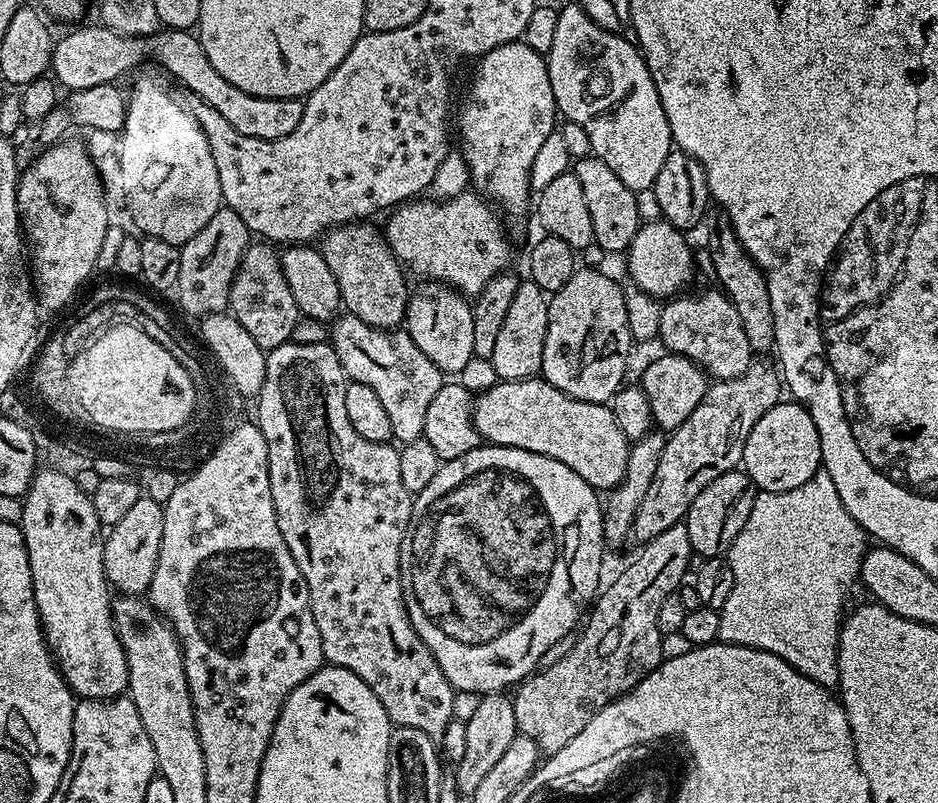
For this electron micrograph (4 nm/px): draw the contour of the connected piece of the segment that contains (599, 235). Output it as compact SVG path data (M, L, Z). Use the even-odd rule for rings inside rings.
M594 155L575 161L574 171L586 197L586 207L590 210L590 222L594 222L594 244L604 252L627 253L629 246L634 242L634 234L638 234L642 223L636 193Z

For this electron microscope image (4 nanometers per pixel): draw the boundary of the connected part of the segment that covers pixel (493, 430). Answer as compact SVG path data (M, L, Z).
M533 378L530 380L501 380L500 383L494 385L489 392L479 393L479 395L475 397L472 405L472 421L480 437L487 441L489 445L502 448L517 448L518 450L530 450L534 454L542 454L546 458L554 458L558 462L570 466L570 470L574 470L574 474L578 474L578 478L582 478L590 487L597 490L611 490L615 488L616 485L623 482L624 475L628 469L628 450L630 442L622 434L622 429L618 426L618 422L614 422L614 414L612 413L611 407L609 407L608 404L582 402L581 400L570 398L565 392L558 390L543 378Z

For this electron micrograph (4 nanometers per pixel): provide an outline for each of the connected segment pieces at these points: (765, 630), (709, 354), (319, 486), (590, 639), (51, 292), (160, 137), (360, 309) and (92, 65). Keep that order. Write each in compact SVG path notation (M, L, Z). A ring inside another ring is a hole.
M819 470L808 482L803 482L802 486L782 493L757 491L754 510L750 510L750 518L746 518L746 526L742 526L742 534L738 534L738 538L726 553L726 558L734 570L734 590L730 590L730 598L726 598L726 606L718 609L720 613L720 640L726 644L757 648L763 652L774 654L785 660L790 666L794 666L794 670L806 674L806 678L818 682L818 686L829 690L835 689L840 683L838 649L840 648L840 626L846 612L844 599L847 598L852 583L854 585L857 583L860 567L864 561L864 553L868 551L869 547L870 540L864 527L858 522L854 522L854 518L850 518L846 506L842 506L842 498L838 498L838 490L834 490L834 478L830 478L828 472Z
M716 286L705 292L692 291L671 297L661 307L659 343L664 343L671 355L693 360L713 381L746 374L748 367L754 363L754 353L750 341L746 339L742 318L738 318L738 310L734 310L731 298Z
M296 343L283 344L267 353L266 378L262 382L262 390L255 401L257 404L254 420L266 438L268 469L270 470L270 494L274 502L274 514L278 522L278 530L282 530L282 538L306 582L306 590L310 598L310 610L314 614L314 622L318 626L318 634L322 638L324 659L329 665L345 668L358 674L358 678L362 678L362 682L366 682L366 686L370 686L370 690L374 690L378 702L382 702L388 717L393 722L398 722L399 727L422 730L422 734L426 734L432 740L443 741L446 726L453 719L452 711L454 710L456 692L452 683L446 678L446 674L442 674L442 666L438 666L438 662L434 658L434 654L430 654L426 642L422 642L422 638L418 638L404 605L404 591L400 581L400 548L404 544L406 529L414 511L414 496L413 493L406 490L406 486L402 486L402 474L398 467L399 451L395 447L392 449L391 443L379 444L378 442L370 442L370 438L362 438L362 434L358 434L358 430L354 430L354 426L350 426L350 418L346 418L346 377L338 362L338 354L332 348L331 343Z
M681 522L670 526L670 530L662 530L658 538L643 545L639 551L632 564L626 565L617 574L616 581L597 595L587 613L586 623L579 629L580 637L573 642L572 649L565 656L561 655L556 659L554 666L533 672L515 689L517 692L512 700L512 709L519 735L534 738L541 753L559 754L566 742L575 740L582 726L591 724L594 714L598 714L602 706L626 695L639 680L649 676L662 663L658 610L662 607L664 599L673 595L685 583L684 575L688 572L688 563L694 560L690 534Z
M67 140L43 149L27 165L27 171L19 175L16 186L20 226L26 237L26 248L30 253L30 275L41 309L64 308L75 298L76 291L87 282L88 275L97 271L102 238L106 238L106 230L110 226L104 188L100 185L100 176L96 173L96 164L91 154L82 145Z
M136 88L127 97L128 109L126 110L126 118L124 126L119 133L120 139L120 188L124 191L124 200L128 203L128 212L132 215L132 220L135 226L141 231L144 236L161 238L164 242L171 244L183 245L190 238L194 237L202 227L206 226L214 214L222 207L222 197L220 195L220 183L218 182L218 166L214 166L214 158L212 151L207 142L204 141L202 134L202 126L198 126L196 119L188 113L187 107L183 103L180 104L167 92L164 88Z
M372 222L341 224L324 233L318 251L326 258L334 282L338 282L341 305L351 315L375 328L396 330L405 323L410 287L404 281L405 269L390 250L383 231Z
M76 26L73 32L55 41L52 50L50 72L55 83L61 89L81 92L94 86L111 84L119 81L119 76L127 74L131 68L139 66L143 60L157 60L176 80L181 80L191 95L214 106L238 134L246 134L246 138L262 138L277 140L286 138L298 122L302 122L304 100L297 98L258 98L246 94L246 90L238 90L238 86L226 82L222 74L214 70L210 58L206 58L206 50L200 45L199 35L183 28L170 28L156 32L152 36L124 36L113 29L101 27L100 32L92 36L88 28Z

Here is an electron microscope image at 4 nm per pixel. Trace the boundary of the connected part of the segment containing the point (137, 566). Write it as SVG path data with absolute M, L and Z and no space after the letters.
M141 494L132 509L107 529L104 536L104 577L115 591L117 588L117 593L125 596L147 593L154 578L154 570L158 566L163 525L164 506L154 502L154 498Z

